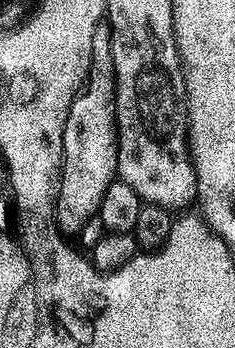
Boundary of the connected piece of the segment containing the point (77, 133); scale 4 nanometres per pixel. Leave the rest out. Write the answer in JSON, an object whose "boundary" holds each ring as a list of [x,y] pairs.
{"boundary":[[[101,22],[94,30],[94,42],[92,43],[88,74],[85,76],[83,85],[70,106],[70,114],[66,114],[66,126],[62,130],[62,162],[60,163],[60,175],[56,189],[56,224],[59,226],[60,231],[65,234],[71,234],[71,232],[72,234],[79,234],[82,226],[86,226],[86,222],[90,222],[90,218],[98,215],[102,194],[106,192],[106,186],[112,184],[113,180],[117,179],[118,176],[116,171],[116,163],[118,162],[118,142],[116,141],[116,75],[114,74],[114,54],[110,50],[111,41],[112,32],[108,29],[107,23]]]}

